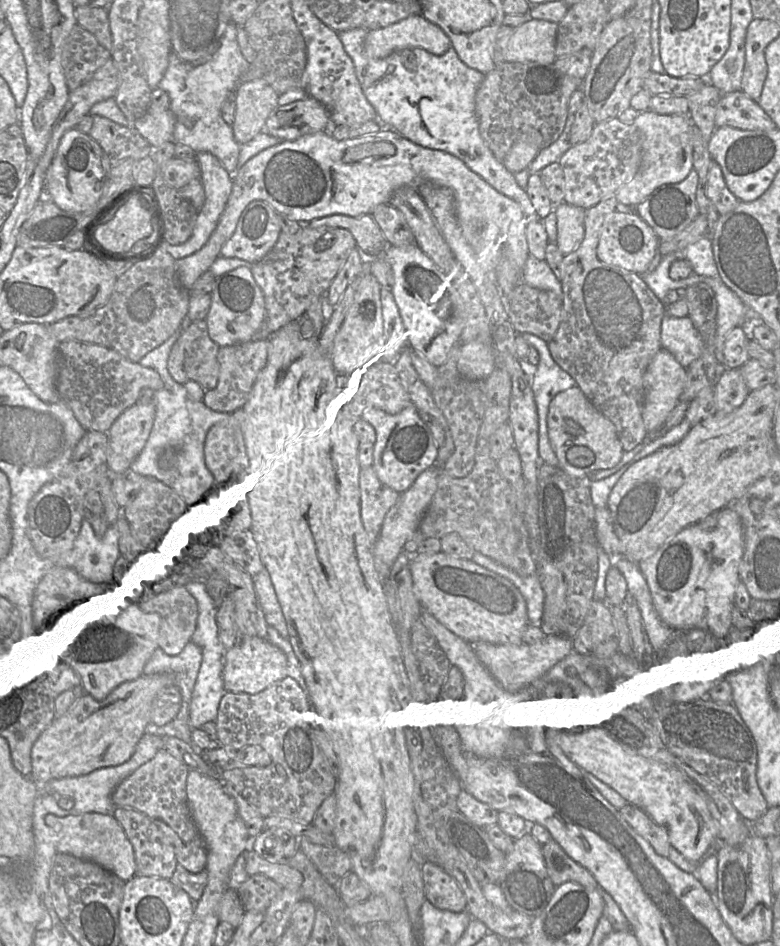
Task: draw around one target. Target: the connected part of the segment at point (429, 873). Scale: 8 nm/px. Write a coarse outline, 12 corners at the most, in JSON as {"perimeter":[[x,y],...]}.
{"perimeter":[[422,862],[425,897],[436,908],[467,911],[462,889],[442,867]]}

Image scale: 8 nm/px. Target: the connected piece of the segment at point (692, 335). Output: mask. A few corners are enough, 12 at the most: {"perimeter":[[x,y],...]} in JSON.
{"perimeter":[[687,316],[663,317],[661,343],[684,368],[702,354]]}

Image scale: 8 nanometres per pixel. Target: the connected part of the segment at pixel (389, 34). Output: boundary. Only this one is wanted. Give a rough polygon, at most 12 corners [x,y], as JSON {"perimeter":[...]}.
{"perimeter":[[420,15],[369,31],[375,59],[412,48],[440,56],[451,40]]}

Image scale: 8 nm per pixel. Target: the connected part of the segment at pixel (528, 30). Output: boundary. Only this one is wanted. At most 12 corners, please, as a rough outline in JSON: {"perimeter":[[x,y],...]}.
{"perimeter":[[531,19],[509,37],[504,61],[554,63],[558,24]]}

